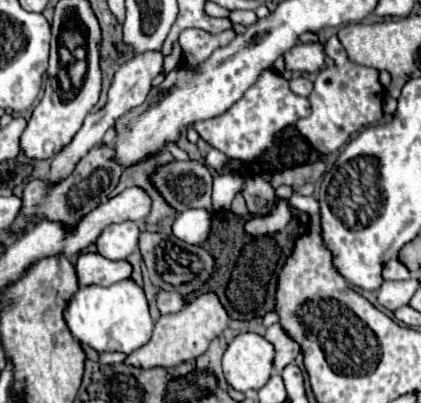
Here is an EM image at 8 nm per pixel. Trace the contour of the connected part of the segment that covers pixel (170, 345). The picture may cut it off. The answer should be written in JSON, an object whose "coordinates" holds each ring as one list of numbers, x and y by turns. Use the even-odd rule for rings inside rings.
{"coordinates":[[202,294,194,302,184,306,180,312,160,316,158,322,154,324,150,342,146,346,142,346,140,350,128,354,124,362,134,368,144,368,144,370,158,368,158,366,170,370,184,362,192,362,208,350,208,344,216,336,222,334,222,330,226,328,226,322,228,322,226,318,228,318,228,314,220,306,220,300,216,298,216,294]]}

